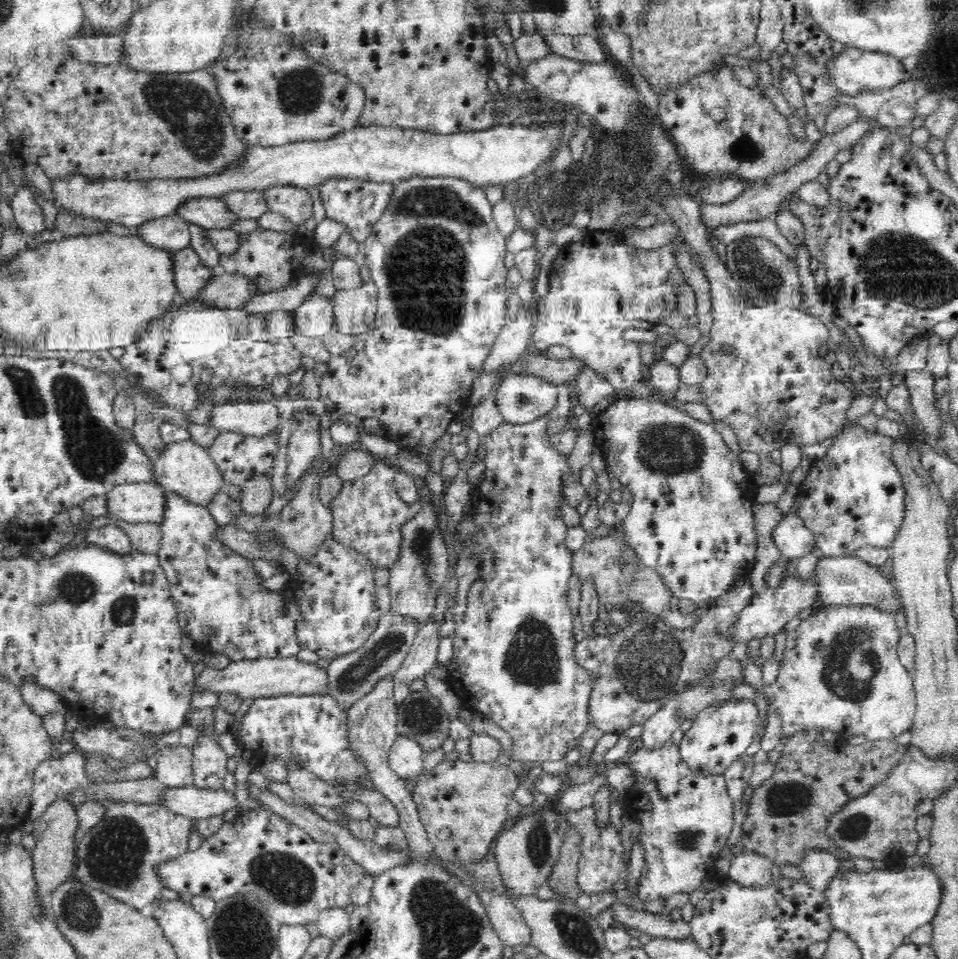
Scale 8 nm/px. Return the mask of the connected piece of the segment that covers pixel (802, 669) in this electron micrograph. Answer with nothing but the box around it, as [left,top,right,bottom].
[763,605,916,741]

